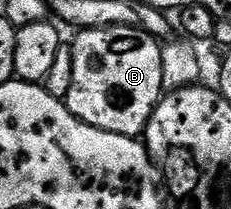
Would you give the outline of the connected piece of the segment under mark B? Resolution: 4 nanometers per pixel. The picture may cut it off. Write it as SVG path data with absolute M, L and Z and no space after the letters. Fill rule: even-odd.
M86 28L78 31L77 36L71 41L73 49L73 69L71 70L71 90L65 96L65 105L71 110L71 114L75 114L75 118L79 118L83 122L87 122L91 126L95 126L99 130L107 130L111 134L123 134L124 136L140 137L145 131L145 127L149 125L151 114L157 108L157 104L161 101L163 95L163 58L161 57L161 44L158 37L153 36L149 32L145 32L141 28Z

